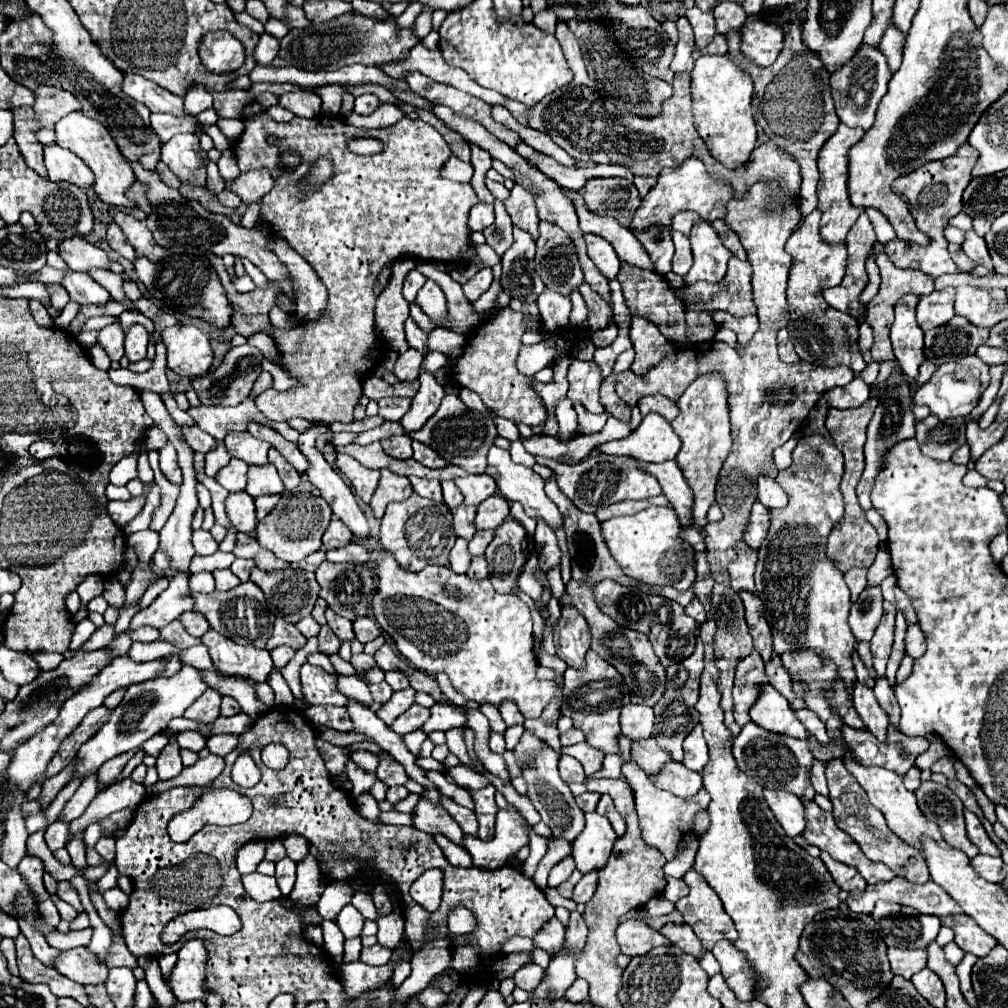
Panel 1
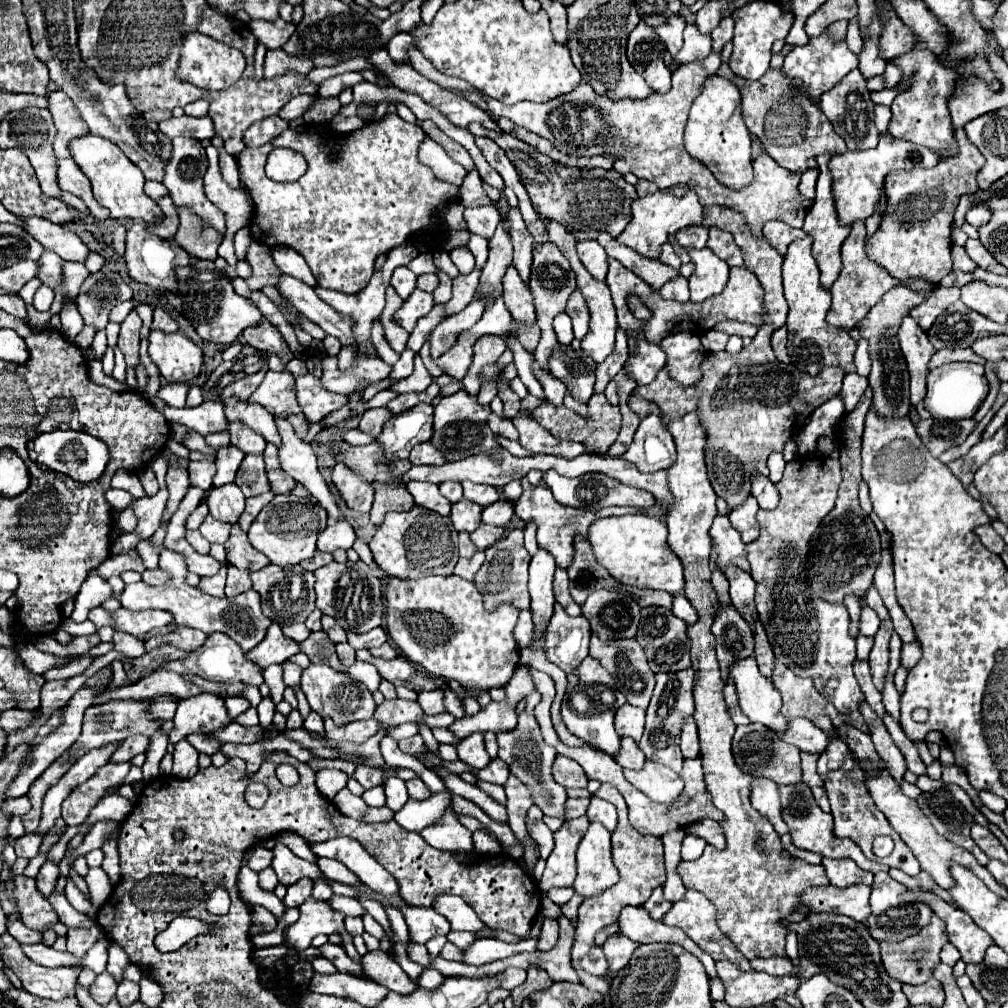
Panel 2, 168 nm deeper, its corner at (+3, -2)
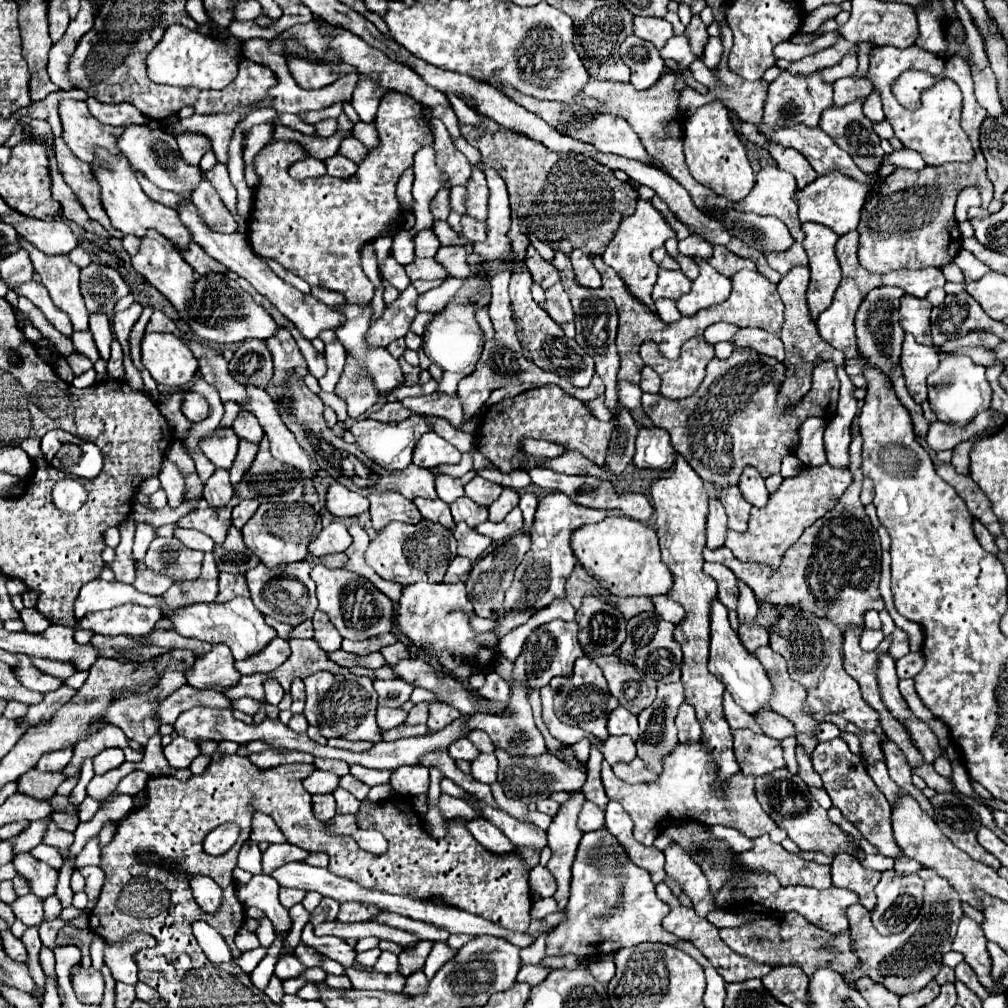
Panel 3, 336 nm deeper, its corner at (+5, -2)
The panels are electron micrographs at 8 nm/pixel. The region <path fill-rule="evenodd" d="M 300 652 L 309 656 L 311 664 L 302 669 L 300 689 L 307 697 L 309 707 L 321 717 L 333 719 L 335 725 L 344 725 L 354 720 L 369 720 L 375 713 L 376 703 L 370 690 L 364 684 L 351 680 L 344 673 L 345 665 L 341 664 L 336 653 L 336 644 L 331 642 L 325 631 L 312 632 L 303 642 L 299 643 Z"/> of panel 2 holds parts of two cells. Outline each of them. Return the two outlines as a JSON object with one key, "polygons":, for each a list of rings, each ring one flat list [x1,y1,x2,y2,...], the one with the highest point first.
{"polygons":[[[325,631,312,632,303,642,299,643,300,652,309,656,312,664,326,664,337,672,346,671,345,665,341,664,336,653,336,644,331,642]],[[310,664,302,669,300,689,307,697,309,707,321,717,333,719,335,725,344,725,354,720,369,720,375,713,376,703,370,690,364,684,351,680,344,672,337,672,326,664]]]}

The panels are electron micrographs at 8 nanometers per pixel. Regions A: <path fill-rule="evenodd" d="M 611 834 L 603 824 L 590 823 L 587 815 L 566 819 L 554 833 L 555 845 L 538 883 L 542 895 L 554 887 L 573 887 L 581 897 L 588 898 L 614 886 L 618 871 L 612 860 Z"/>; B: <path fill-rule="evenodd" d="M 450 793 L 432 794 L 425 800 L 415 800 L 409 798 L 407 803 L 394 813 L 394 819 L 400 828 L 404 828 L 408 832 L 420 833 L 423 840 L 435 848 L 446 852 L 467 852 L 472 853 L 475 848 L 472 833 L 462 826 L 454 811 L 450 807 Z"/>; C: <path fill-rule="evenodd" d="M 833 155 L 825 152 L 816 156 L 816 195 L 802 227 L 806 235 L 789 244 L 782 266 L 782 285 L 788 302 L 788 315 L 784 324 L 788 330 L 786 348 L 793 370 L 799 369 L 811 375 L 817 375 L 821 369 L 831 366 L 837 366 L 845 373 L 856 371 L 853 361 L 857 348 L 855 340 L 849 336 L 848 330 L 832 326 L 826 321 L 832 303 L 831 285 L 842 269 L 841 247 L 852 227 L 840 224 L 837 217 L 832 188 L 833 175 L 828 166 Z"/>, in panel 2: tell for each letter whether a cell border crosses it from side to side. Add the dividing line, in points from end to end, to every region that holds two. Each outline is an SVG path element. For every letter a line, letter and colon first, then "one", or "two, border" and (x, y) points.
A: two, border (589, 822), (576, 846), (573, 886)
B: two, border (449, 806), (437, 823), (425, 827), (420, 833)
C: two, border (806, 235), (812, 240), (811, 254), (817, 264), (820, 283), (824, 288), (829, 289)

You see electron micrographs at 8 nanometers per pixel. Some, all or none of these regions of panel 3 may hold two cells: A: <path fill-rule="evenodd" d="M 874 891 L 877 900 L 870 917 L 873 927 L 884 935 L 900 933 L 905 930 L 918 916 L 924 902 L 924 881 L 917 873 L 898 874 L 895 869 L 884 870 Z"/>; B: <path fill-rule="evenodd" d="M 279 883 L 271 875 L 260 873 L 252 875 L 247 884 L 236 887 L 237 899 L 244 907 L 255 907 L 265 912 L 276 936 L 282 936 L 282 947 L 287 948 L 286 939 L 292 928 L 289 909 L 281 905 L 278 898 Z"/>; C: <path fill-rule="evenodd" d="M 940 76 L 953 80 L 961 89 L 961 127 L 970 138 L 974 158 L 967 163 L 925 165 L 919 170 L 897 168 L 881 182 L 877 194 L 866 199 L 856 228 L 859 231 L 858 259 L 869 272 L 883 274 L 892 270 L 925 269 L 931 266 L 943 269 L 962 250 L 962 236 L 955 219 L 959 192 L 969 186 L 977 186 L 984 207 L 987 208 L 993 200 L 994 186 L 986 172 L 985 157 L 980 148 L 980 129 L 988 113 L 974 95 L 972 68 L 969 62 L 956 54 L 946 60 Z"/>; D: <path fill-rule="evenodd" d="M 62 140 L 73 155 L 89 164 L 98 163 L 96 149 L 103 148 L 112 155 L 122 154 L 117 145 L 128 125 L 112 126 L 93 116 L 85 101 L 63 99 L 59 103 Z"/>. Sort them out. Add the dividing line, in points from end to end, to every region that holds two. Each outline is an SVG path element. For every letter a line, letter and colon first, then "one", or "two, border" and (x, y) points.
A: one
B: one
C: one
D: one

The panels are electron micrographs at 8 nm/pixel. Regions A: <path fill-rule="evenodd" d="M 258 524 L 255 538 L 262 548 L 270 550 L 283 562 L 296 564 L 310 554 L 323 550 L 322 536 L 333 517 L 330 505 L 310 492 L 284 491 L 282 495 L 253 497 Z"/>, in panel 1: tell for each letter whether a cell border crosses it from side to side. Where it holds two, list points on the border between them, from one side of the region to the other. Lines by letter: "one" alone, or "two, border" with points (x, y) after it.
A: two, border (281, 495), (272, 509), (258, 521)

